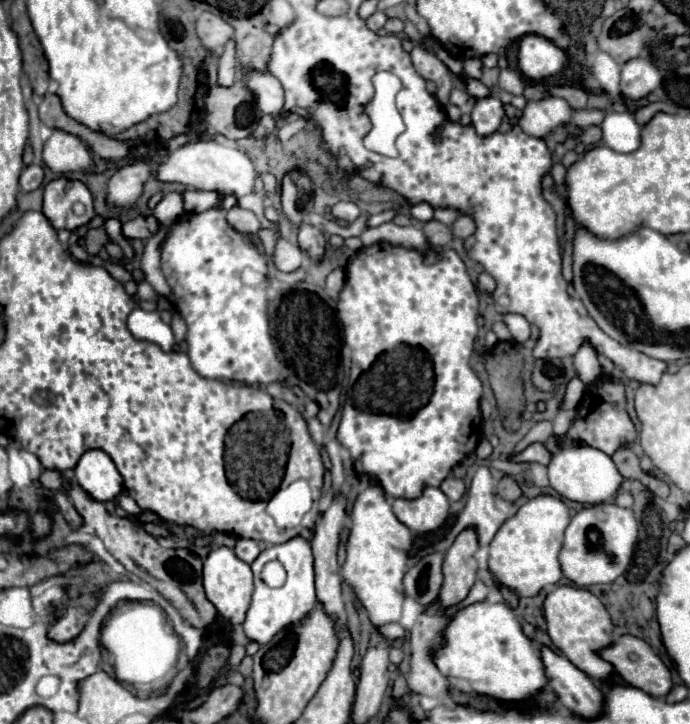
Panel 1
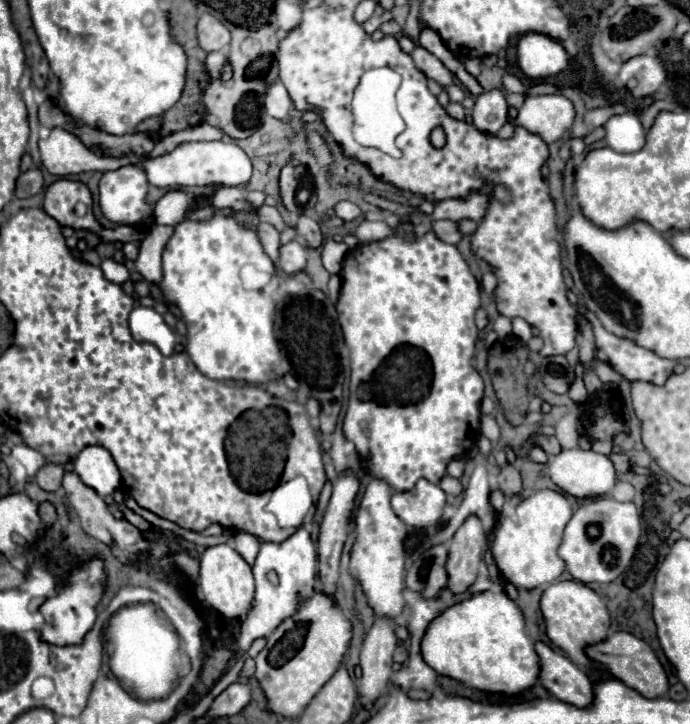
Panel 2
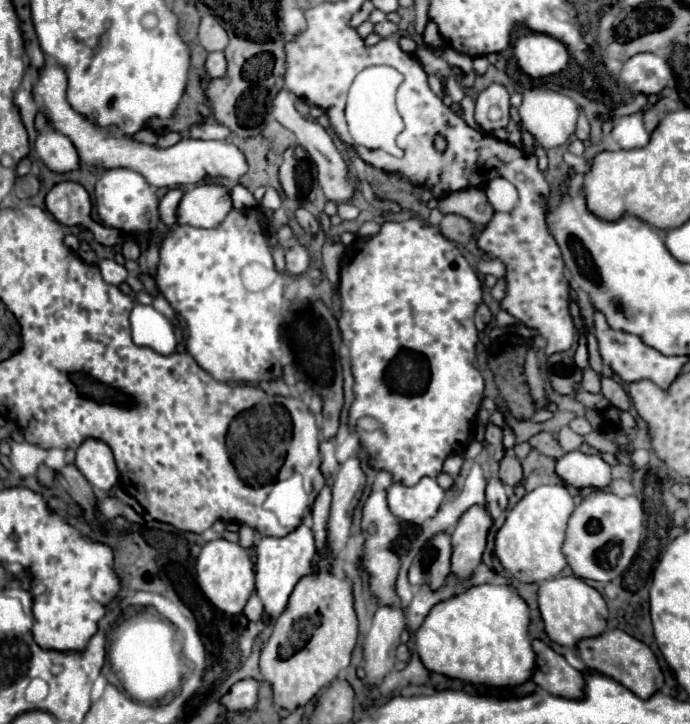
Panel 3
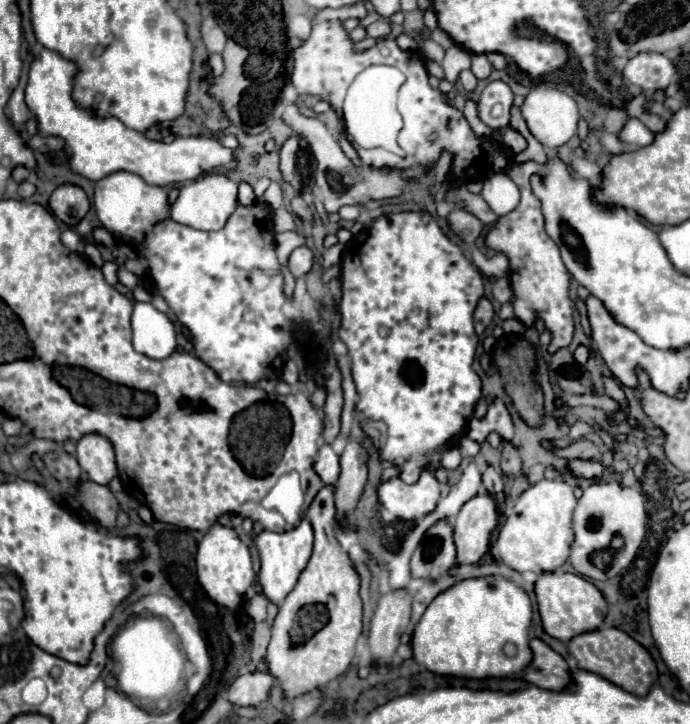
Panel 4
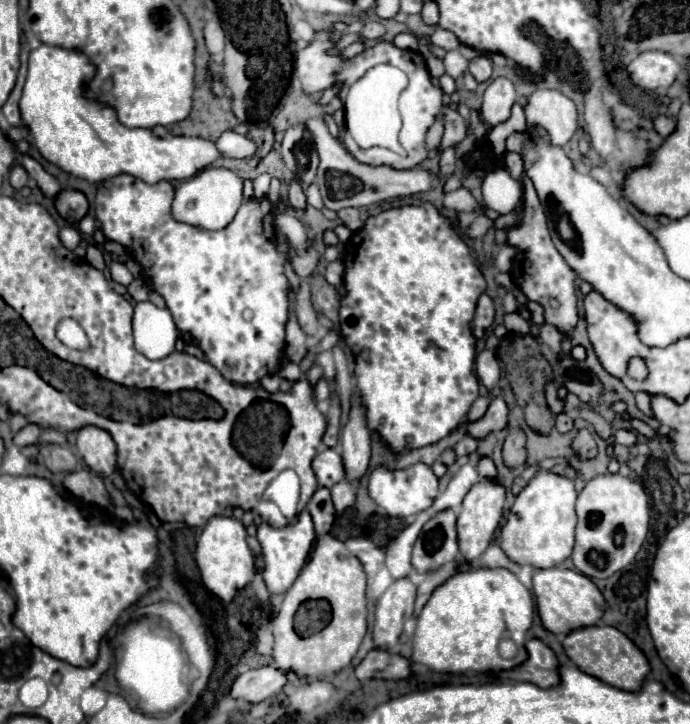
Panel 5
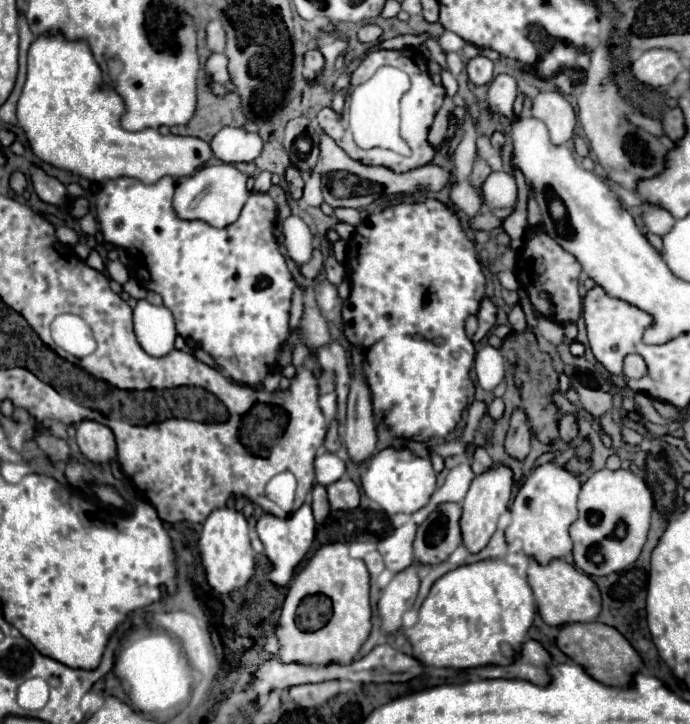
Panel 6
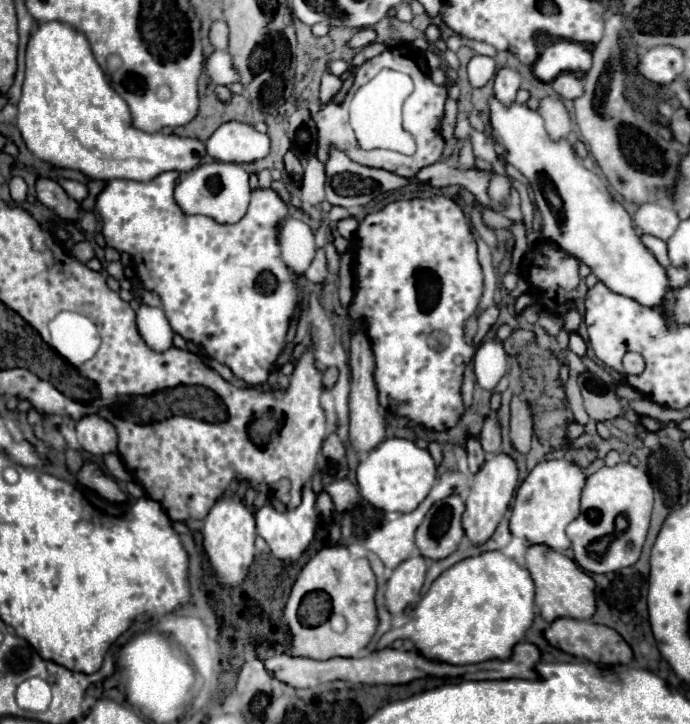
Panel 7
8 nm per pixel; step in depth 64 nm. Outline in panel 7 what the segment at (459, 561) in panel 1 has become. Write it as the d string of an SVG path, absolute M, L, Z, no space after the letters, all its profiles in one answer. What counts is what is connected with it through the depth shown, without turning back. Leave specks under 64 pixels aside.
M498 452L494 458L486 460L484 466L476 472L474 484L472 484L470 494L466 498L466 510L462 514L462 526L464 526L466 536L470 538L472 544L482 544L492 536L492 532L496 530L504 512L508 510L508 504L510 504L514 490L516 490L516 482L518 482L516 462L512 456L508 456L504 452Z

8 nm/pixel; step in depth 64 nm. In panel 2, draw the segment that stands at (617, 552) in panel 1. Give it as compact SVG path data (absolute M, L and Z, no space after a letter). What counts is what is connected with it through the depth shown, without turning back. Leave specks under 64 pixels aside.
M596 496L586 500L570 518L566 538L558 554L566 562L566 570L578 582L612 582L630 564L640 540L640 514L634 502L618 502L610 496Z

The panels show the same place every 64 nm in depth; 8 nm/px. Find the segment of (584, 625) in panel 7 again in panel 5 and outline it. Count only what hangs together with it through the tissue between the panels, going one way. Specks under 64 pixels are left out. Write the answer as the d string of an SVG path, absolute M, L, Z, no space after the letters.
M596 624L596 626L576 628L564 636L562 646L564 646L564 652L568 654L568 658L582 672L588 672L590 676L596 676L598 680L602 680L614 688L620 688L620 690L634 690L634 692L640 690L640 686L650 670L646 656L634 646L634 642L612 626Z

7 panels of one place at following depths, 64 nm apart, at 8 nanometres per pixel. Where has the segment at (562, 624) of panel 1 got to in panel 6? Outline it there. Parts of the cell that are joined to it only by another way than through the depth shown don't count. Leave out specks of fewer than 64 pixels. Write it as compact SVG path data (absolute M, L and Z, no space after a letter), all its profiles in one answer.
M530 558L528 582L532 586L538 612L542 616L542 620L550 626L562 626L562 624L568 624L568 622L590 622L600 612L602 602L600 602L598 586L592 582L592 578L588 574L578 572L566 560L556 558L550 564L542 566L540 562Z

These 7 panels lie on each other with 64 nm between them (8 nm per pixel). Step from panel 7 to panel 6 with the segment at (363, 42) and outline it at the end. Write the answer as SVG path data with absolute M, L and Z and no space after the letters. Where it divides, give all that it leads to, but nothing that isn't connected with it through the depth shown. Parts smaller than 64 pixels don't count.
M364 24L358 28L358 40L360 42L376 42L380 38L382 30L376 24Z

